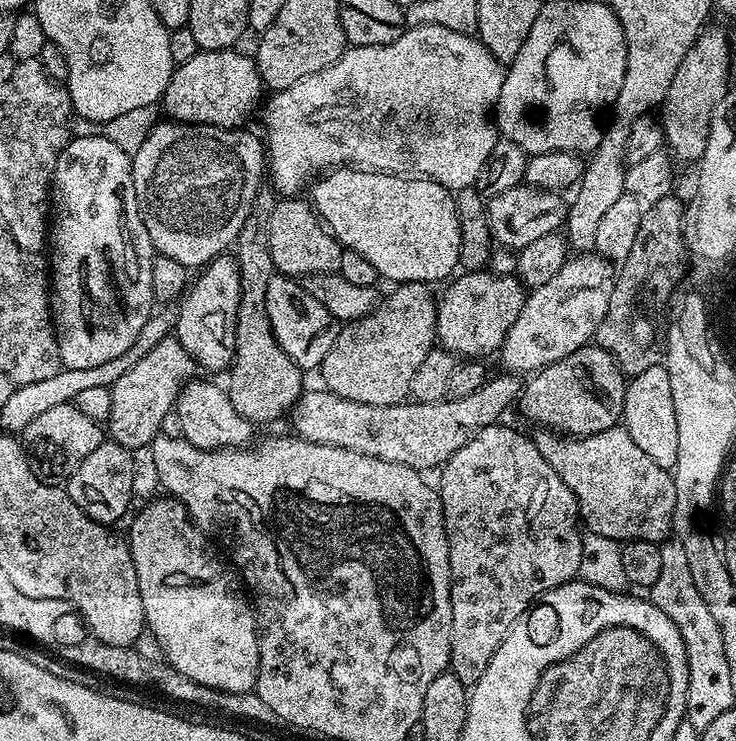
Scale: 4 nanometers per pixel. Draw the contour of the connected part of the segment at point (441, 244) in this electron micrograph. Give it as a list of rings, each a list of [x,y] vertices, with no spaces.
[[[345,166],[323,173],[311,185],[311,192],[310,203],[317,216],[324,221],[325,228],[332,233],[341,248],[354,254],[362,254],[362,258],[366,258],[366,262],[374,266],[377,277],[384,279],[385,276],[388,280],[396,280],[392,282],[397,285],[444,279],[447,281],[453,275],[452,267],[455,269],[459,265],[460,227],[456,198],[438,182]]]

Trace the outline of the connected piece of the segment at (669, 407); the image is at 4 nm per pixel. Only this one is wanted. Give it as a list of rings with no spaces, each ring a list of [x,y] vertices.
[[[649,363],[641,373],[627,381],[622,426],[634,442],[658,466],[675,469],[678,462],[678,418],[674,414],[674,390],[670,390],[670,374],[663,363]]]

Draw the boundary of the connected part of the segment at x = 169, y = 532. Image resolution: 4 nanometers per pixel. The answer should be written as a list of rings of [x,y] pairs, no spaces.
[[[163,499],[150,501],[136,517],[133,515],[132,529],[126,532],[128,549],[138,574],[138,590],[147,631],[157,639],[168,667],[178,670],[178,674],[186,674],[186,678],[202,686],[223,692],[253,691],[260,661],[260,637],[249,597],[237,573],[212,553],[209,537],[196,527],[188,511],[174,499]]]

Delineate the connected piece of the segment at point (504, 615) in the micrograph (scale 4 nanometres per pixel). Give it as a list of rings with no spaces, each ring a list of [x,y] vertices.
[[[504,422],[478,430],[478,434],[458,450],[458,454],[445,462],[438,475],[452,579],[452,653],[448,662],[450,671],[465,686],[471,686],[486,674],[490,658],[516,619],[550,590],[579,577],[584,549],[584,536],[578,523],[580,508],[570,486],[566,486],[554,466],[538,454],[535,439],[507,428]]]

